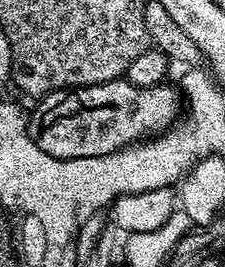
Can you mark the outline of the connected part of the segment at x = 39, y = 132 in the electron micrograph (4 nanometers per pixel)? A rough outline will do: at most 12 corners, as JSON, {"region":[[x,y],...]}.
{"region":[[171,84],[49,92],[29,134],[60,160],[118,152],[178,123]]}

